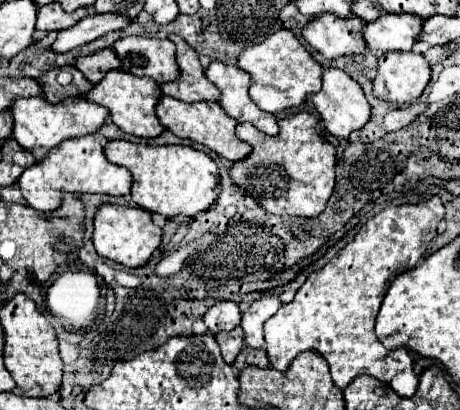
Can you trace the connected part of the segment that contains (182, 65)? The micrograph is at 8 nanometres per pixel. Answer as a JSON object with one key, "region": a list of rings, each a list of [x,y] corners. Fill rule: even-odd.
{"region":[[[170,36],[170,40],[176,44],[176,64],[180,68],[180,76],[174,82],[162,84],[162,94],[184,102],[218,100],[220,92],[204,76],[204,68],[198,60],[196,50],[190,44],[186,44],[186,40],[182,40],[180,36]]]}

